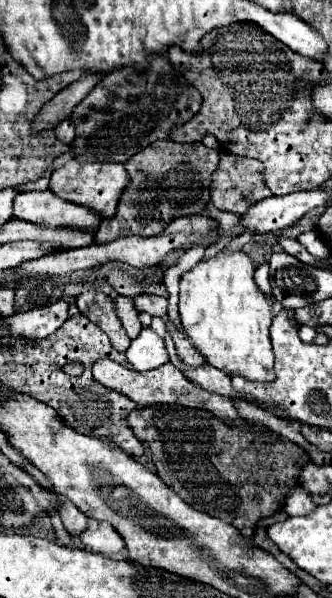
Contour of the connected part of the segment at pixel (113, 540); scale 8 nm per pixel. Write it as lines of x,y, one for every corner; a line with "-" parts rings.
100,523
94,529
86,529
78,533
78,539
90,551
96,551
114,559
128,559
128,549
124,545
124,539
110,523

